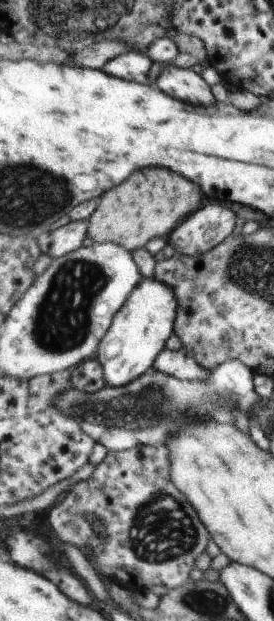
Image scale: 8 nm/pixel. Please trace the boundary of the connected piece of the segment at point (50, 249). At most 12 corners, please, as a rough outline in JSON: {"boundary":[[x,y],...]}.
{"boundary":[[70,221],[36,239],[56,259],[81,248],[85,222]]}

